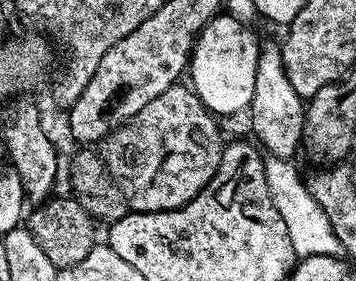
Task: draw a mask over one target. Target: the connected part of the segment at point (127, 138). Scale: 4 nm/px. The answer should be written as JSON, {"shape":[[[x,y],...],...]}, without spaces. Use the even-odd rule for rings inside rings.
{"shape":[[[177,83],[165,94],[157,94],[145,110],[137,113],[128,124],[110,132],[101,142],[105,166],[125,190],[132,212],[168,212],[184,208],[214,178],[219,168],[225,147],[225,139],[219,133],[220,121],[199,101],[190,87],[183,87],[182,83]]]}

